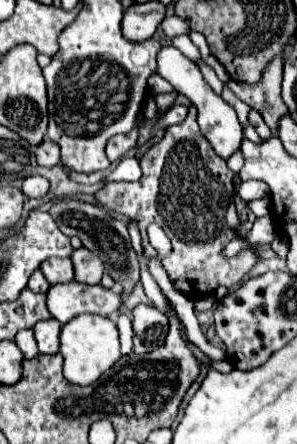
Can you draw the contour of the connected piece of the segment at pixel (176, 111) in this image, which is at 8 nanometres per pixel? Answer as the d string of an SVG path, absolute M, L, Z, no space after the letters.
M174 104L166 114L164 114L164 118L160 120L162 124L164 124L164 128L168 128L168 126L172 126L172 124L180 124L184 118L186 118L186 114L188 114L188 108L186 106L180 106L180 104Z

